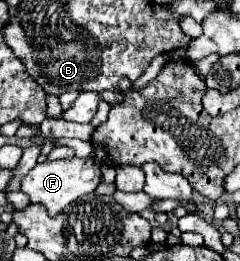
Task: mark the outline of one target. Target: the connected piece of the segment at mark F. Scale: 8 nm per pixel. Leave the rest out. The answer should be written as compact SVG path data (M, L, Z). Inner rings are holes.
M91 157L79 159L63 159L63 161L45 161L41 165L35 165L21 181L21 191L29 195L31 203L39 203L47 209L51 217L61 213L67 205L77 201L79 197L95 191L95 187L101 183L101 171L99 165L91 161Z

